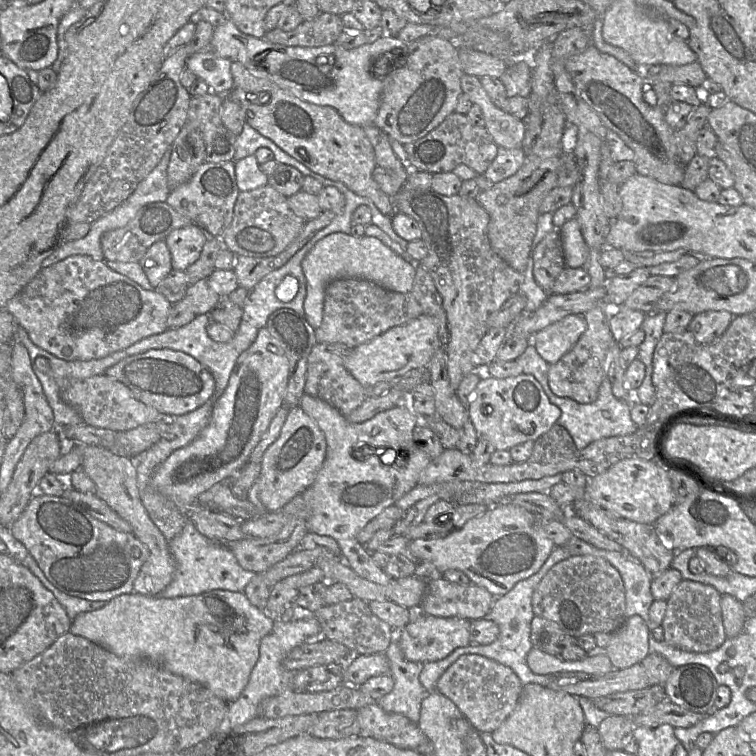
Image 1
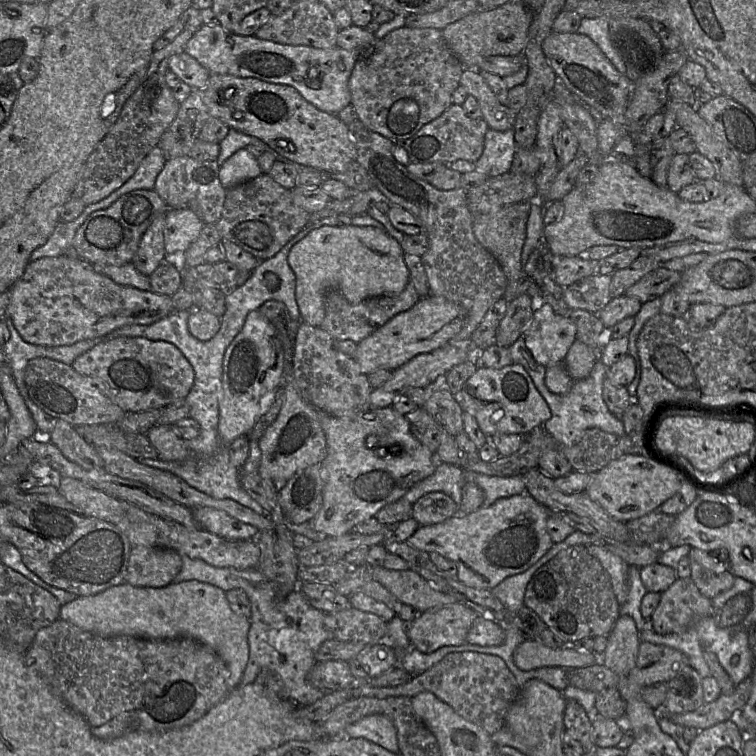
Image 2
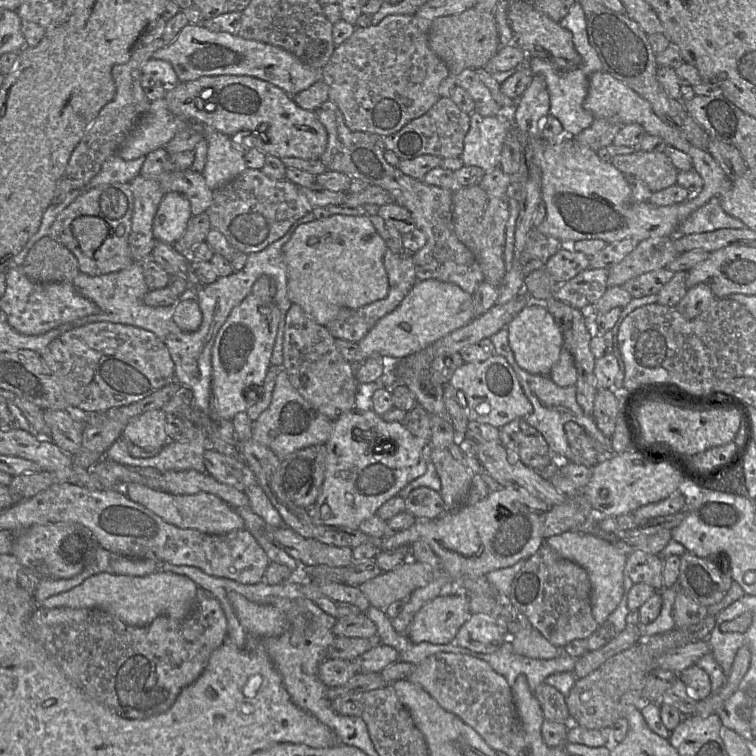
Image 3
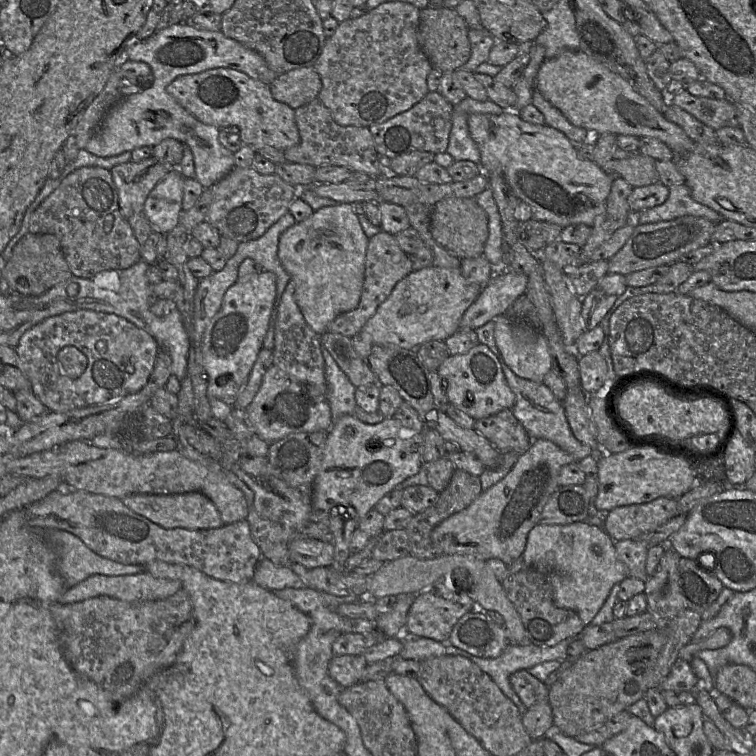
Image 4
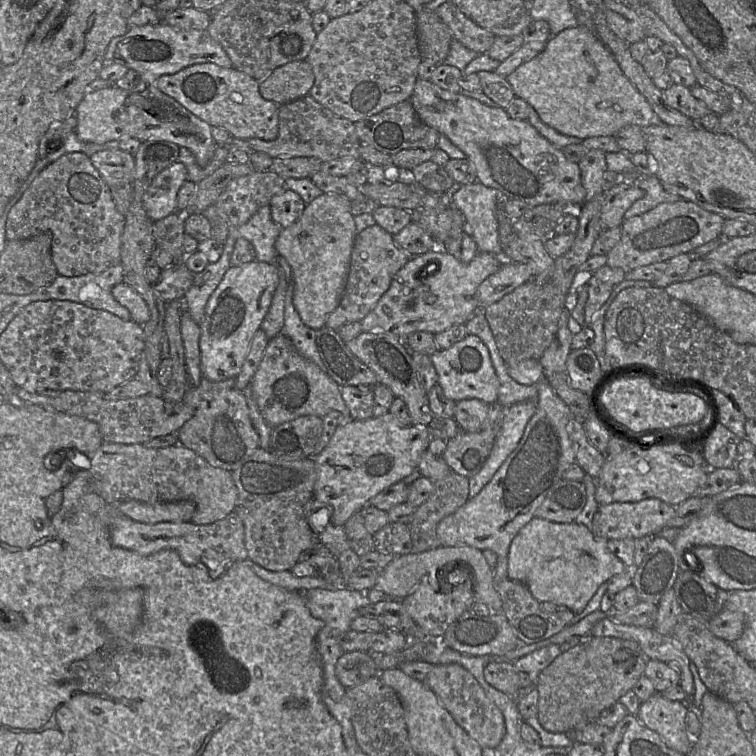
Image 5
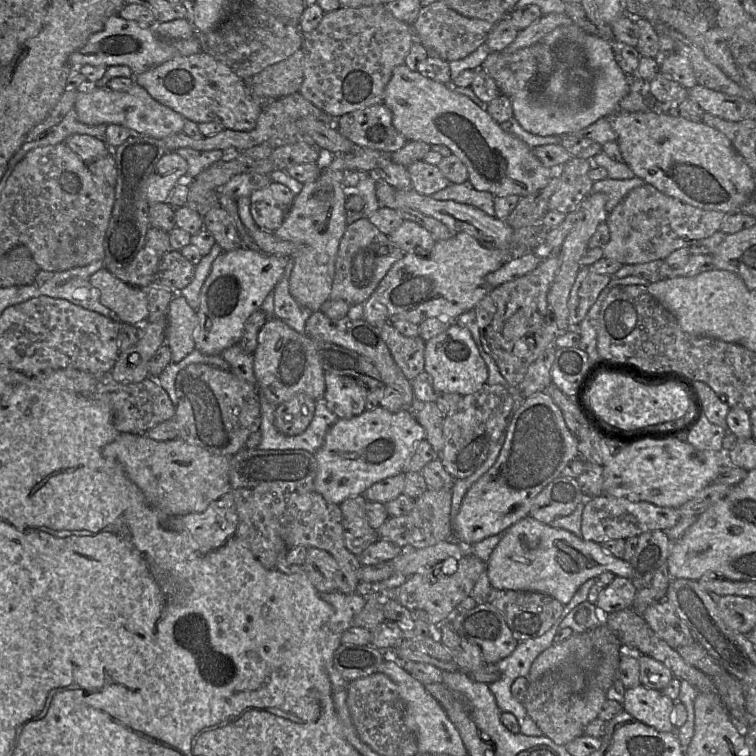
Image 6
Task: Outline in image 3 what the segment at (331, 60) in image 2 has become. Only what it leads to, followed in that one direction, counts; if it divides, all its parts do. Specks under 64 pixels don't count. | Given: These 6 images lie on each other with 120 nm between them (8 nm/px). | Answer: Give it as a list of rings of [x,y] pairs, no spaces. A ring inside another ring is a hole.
[[[188,24],[176,40],[153,54],[153,59],[165,60],[173,66],[180,82],[203,76],[246,75],[267,81],[293,97],[323,80],[322,68],[300,62],[286,50],[256,40],[247,40],[228,32],[214,32],[201,24]]]

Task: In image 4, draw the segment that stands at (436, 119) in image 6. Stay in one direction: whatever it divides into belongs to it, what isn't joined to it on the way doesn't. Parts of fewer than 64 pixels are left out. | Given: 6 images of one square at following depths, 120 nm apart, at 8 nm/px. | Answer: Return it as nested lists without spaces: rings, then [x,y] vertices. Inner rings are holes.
[[[511,110],[499,115],[469,114],[468,129],[480,151],[482,171],[502,175],[514,195],[530,206],[534,219],[562,228],[571,224],[591,227],[604,212],[613,176],[593,160],[581,158],[576,145],[561,131],[528,123]]]

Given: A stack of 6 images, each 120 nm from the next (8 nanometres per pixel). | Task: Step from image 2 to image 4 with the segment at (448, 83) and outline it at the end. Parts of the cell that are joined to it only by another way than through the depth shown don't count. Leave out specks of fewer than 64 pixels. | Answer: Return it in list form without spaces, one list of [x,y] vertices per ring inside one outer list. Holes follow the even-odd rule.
[[[386,2],[358,18],[340,22],[335,33],[326,38],[313,66],[322,82],[317,99],[329,109],[337,124],[370,128],[409,110],[430,92],[427,77],[433,67],[418,43],[419,18],[420,9],[411,3]]]

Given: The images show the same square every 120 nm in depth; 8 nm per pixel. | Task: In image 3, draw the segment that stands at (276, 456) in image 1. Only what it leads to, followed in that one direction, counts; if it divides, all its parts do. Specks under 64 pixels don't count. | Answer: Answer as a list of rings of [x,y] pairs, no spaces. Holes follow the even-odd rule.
[[[280,368],[269,407],[252,423],[253,439],[282,459],[302,448],[325,445],[331,435],[333,421],[313,407],[291,384],[287,372]]]

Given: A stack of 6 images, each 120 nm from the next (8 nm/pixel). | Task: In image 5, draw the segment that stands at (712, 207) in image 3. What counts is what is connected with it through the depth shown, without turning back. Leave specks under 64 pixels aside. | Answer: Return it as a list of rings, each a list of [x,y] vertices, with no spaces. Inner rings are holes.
[[[638,175],[638,178],[632,183],[643,189],[645,194],[626,211],[625,219],[641,215],[660,203],[675,202],[678,199],[683,199],[668,192],[656,176]]]

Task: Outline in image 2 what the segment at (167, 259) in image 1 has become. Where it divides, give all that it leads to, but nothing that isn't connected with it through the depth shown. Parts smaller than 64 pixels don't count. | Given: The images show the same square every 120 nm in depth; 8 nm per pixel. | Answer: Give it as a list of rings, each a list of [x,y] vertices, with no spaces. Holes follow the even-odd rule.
[[[163,215],[145,231],[131,263],[141,274],[149,277],[166,257]]]

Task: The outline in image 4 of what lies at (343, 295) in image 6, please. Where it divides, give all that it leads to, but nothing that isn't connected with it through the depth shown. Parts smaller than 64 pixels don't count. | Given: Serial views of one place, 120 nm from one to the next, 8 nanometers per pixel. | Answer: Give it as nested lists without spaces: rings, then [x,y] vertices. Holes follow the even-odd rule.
[[[381,231],[369,238],[365,260],[365,278],[360,302],[355,309],[345,312],[333,320],[328,331],[352,338],[363,329],[379,306],[390,296],[395,285],[412,271],[409,255],[399,247],[395,236]]]

